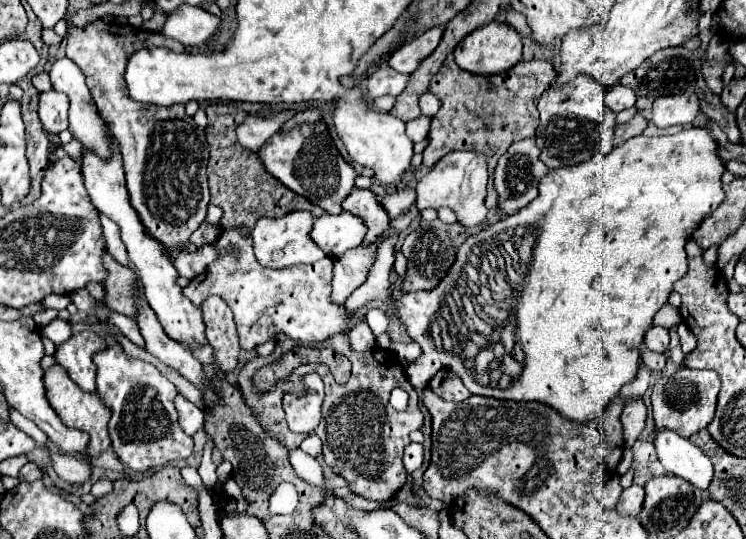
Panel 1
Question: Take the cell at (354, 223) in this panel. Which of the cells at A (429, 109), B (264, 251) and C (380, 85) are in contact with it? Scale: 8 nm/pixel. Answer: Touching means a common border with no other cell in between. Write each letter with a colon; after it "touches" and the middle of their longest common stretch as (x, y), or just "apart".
A: apart
B: touches (315, 242)
C: apart

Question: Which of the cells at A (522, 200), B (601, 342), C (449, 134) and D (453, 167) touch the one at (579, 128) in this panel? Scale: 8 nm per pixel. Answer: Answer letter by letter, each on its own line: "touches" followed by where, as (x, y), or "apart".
A: touches (539, 154)
B: touches (582, 161)
C: touches (536, 110)
D: apart

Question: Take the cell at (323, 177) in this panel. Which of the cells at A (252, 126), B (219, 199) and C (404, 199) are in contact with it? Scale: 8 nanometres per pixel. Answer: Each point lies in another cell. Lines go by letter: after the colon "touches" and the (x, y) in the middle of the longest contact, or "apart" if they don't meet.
A: touches (268, 139)
B: touches (286, 186)
C: apart

